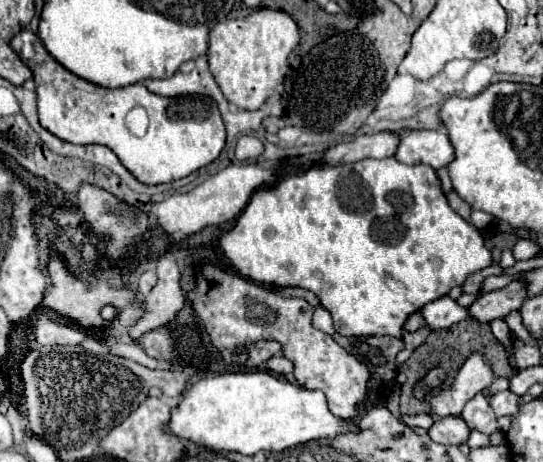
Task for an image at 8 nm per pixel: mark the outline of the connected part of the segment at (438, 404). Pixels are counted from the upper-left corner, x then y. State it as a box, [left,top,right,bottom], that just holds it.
[426,353,494,419]

